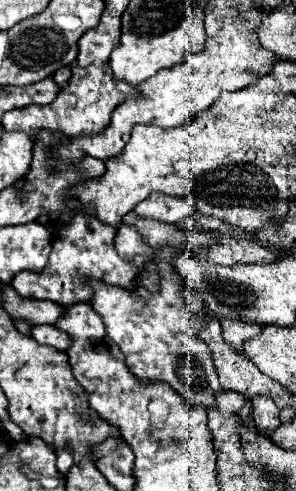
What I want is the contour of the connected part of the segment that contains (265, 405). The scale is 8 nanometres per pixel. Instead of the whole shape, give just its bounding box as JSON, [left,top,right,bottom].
[252,396,280,436]

